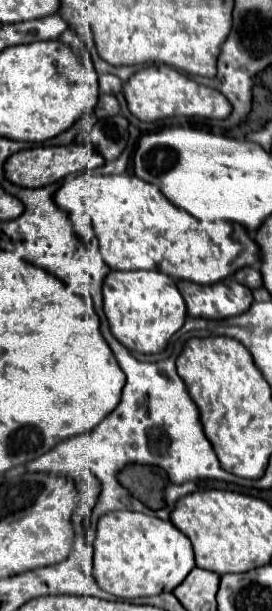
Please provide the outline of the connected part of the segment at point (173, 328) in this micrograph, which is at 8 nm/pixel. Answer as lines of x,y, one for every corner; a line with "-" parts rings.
112,270
104,280
104,314
112,334
128,348
144,354
162,352
170,338
184,326
186,304
176,280
162,272

